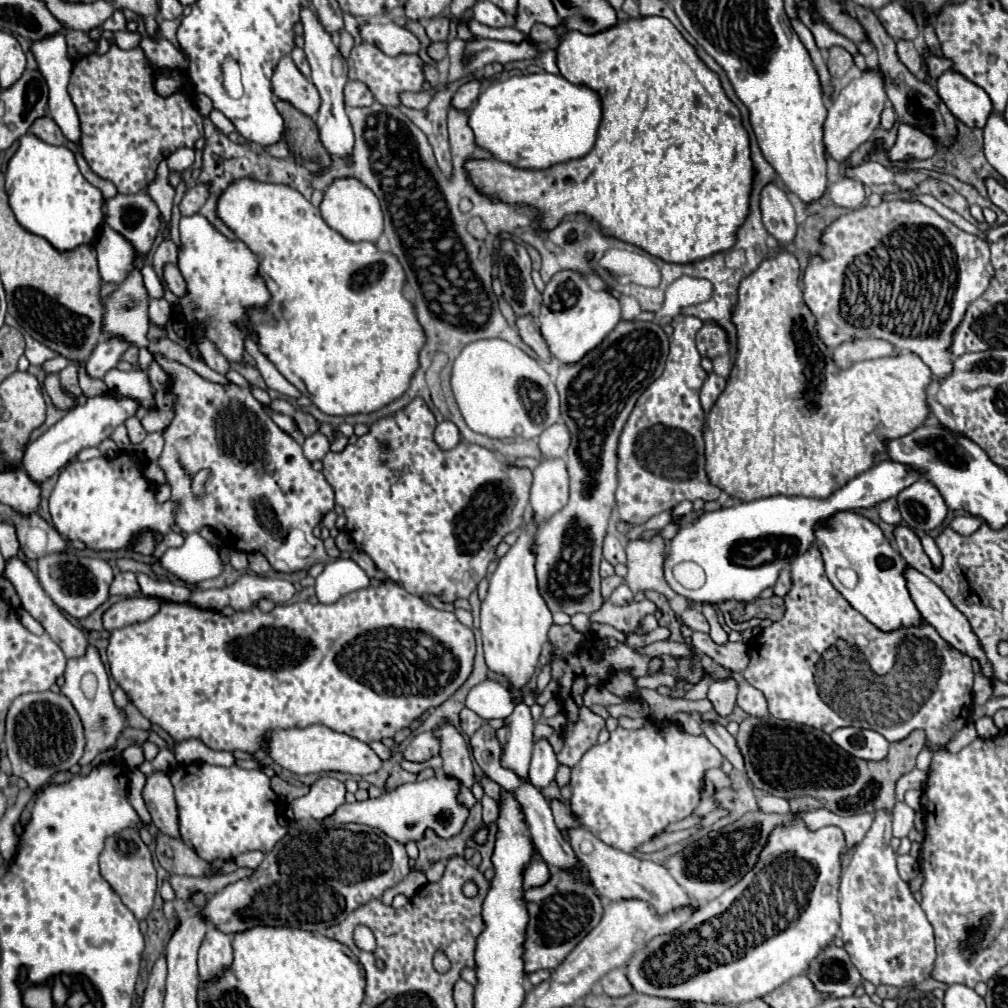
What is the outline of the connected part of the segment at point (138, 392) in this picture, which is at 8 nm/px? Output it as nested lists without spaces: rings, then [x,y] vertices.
[[[142,348],[140,350],[140,364],[134,370],[122,372],[118,368],[112,368],[104,376],[103,381],[112,392],[116,392],[120,396],[136,398],[142,406],[152,406],[154,404],[154,390],[148,380],[148,364],[150,362],[152,362],[152,354],[146,348]]]

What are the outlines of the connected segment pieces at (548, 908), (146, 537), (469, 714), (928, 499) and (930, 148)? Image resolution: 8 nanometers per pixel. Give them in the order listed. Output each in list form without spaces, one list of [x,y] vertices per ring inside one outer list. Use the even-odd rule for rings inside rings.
[[[584,868],[576,880],[564,870],[554,870],[544,886],[526,890],[524,898],[530,914],[528,936],[524,942],[526,972],[536,972],[540,968],[554,970],[602,918],[602,900]]]
[[[152,532],[142,534],[142,538],[134,542],[134,550],[142,552],[142,554],[152,554],[152,550],[154,550],[154,536],[152,536]]]
[[[464,708],[462,712],[460,712],[460,728],[462,728],[462,732],[466,732],[468,736],[472,736],[480,726],[482,726],[482,718],[480,716],[476,716],[476,712],[472,712],[472,710],[468,710],[468,708]]]
[[[920,478],[908,488],[904,488],[896,496],[896,500],[898,500],[902,520],[914,532],[934,530],[936,526],[944,522],[946,512],[948,512],[944,498],[926,478]]]
[[[900,124],[898,140],[890,150],[890,160],[904,160],[906,156],[930,158],[934,152],[936,152],[936,140],[932,140],[926,132],[920,132],[920,128]]]

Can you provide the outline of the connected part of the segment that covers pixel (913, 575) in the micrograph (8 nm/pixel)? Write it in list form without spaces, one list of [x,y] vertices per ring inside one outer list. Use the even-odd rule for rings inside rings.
[[[906,566],[906,570],[904,570],[904,578],[908,580],[908,592],[910,592],[910,596],[912,596],[912,602],[916,604],[916,608],[918,608],[918,612],[922,614],[922,618],[928,622],[928,624],[932,624],[936,630],[938,630],[938,634],[948,642],[948,644],[952,644],[956,650],[960,650],[960,652],[964,652],[964,654],[968,654],[970,658],[978,658],[980,660],[980,664],[982,664],[982,670],[984,670],[984,674],[990,678],[990,680],[994,680],[994,674],[992,674],[992,666],[988,664],[988,660],[986,660],[986,654],[984,654],[984,650],[980,648],[980,642],[978,642],[978,636],[972,632],[972,628],[970,628],[970,624],[968,624],[968,620],[966,620],[966,616],[948,600],[948,596],[932,582],[932,580],[928,580],[922,572],[916,572],[916,568],[912,568],[912,566]]]

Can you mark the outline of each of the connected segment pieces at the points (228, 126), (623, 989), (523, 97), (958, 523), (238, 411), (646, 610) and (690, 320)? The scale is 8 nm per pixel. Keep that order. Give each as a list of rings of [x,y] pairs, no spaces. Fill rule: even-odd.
[[[212,110],[210,112],[210,116],[208,116],[214,124],[216,124],[216,128],[220,128],[224,134],[230,134],[230,132],[234,132],[234,124],[220,112],[220,110]]]
[[[610,970],[602,980],[600,980],[600,986],[602,986],[602,990],[608,994],[608,996],[612,996],[612,998],[620,998],[620,996],[626,996],[626,994],[630,994],[634,988],[632,988],[632,984],[628,982],[628,978],[626,978],[626,974],[624,974],[624,970]]]
[[[536,72],[510,76],[484,88],[468,124],[474,130],[476,144],[492,152],[496,160],[542,170],[586,156],[594,148],[600,120],[602,100],[596,90],[572,84],[560,74]]]
[[[958,516],[958,518],[954,518],[954,522],[952,522],[950,526],[952,526],[958,534],[968,536],[968,534],[976,532],[976,530],[980,528],[980,524],[982,524],[982,520],[976,518],[976,516]]]
[[[154,356],[154,360],[170,374],[172,392],[178,396],[176,416],[164,430],[166,444],[158,458],[172,486],[172,500],[178,502],[176,526],[186,534],[204,526],[220,532],[220,526],[224,526],[228,530],[228,546],[266,554],[278,572],[290,572],[274,554],[292,528],[306,532],[306,538],[320,552],[322,542],[314,540],[312,530],[326,512],[334,510],[334,492],[324,474],[312,470],[302,454],[302,446],[272,422],[268,410],[248,388],[212,384],[188,366],[164,356]],[[202,468],[208,468],[212,474],[206,482],[206,496],[194,498],[190,476]]]
[[[642,600],[642,602],[630,602],[626,606],[614,606],[612,602],[606,602],[598,612],[590,614],[592,622],[600,622],[600,624],[610,624],[616,630],[620,630],[622,634],[634,634],[638,628],[638,622],[646,616],[646,614],[654,614],[656,608],[650,600]]]
[[[678,314],[672,320],[674,334],[670,336],[670,354],[666,360],[666,368],[658,380],[654,380],[638,398],[618,444],[618,490],[616,490],[616,504],[620,520],[630,524],[644,524],[654,514],[660,514],[664,510],[674,508],[682,500],[718,500],[720,488],[710,484],[704,464],[704,438],[702,438],[702,426],[704,426],[704,410],[700,406],[700,388],[708,376],[708,372],[700,366],[700,352],[696,350],[696,332],[702,328],[702,320],[696,316]]]

